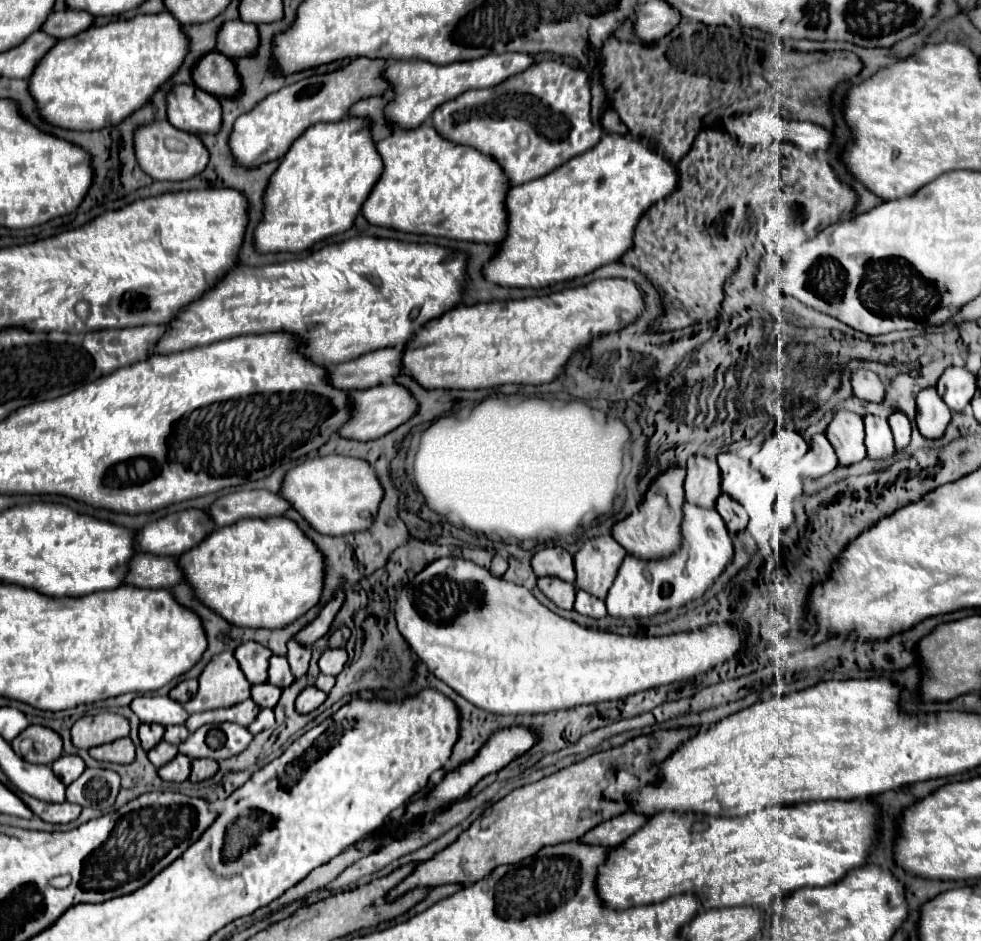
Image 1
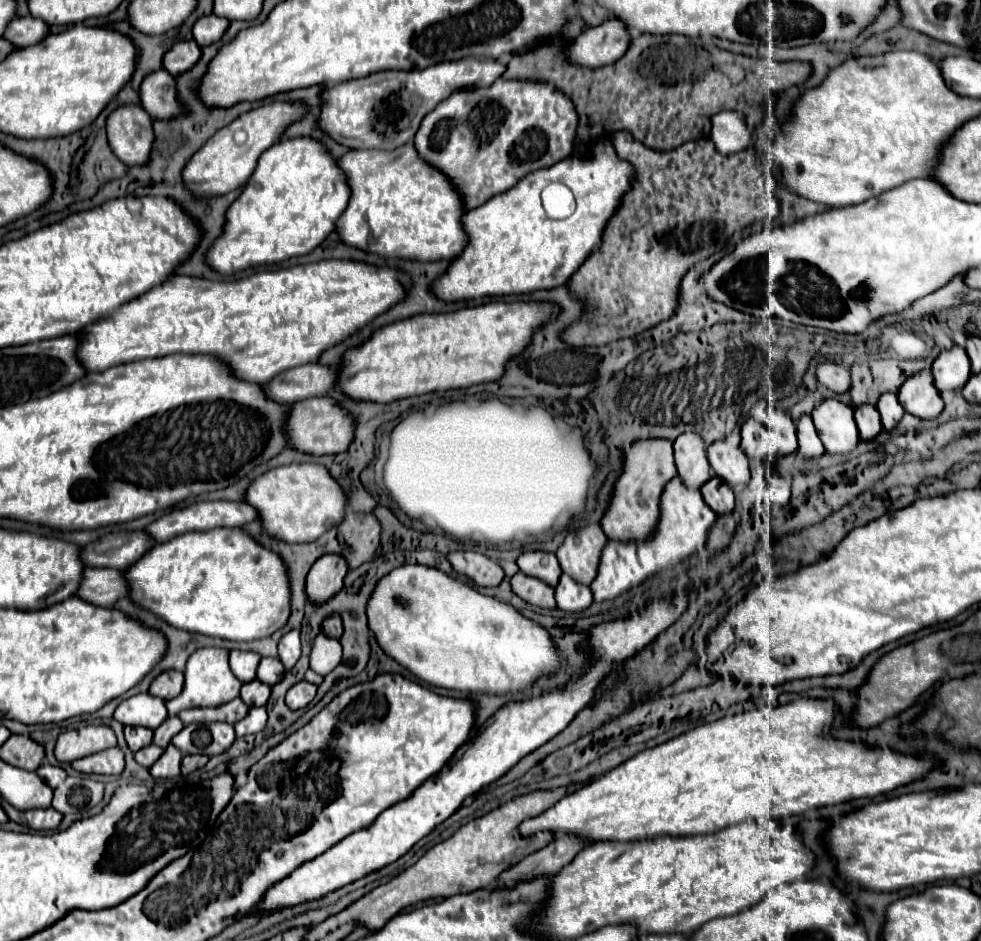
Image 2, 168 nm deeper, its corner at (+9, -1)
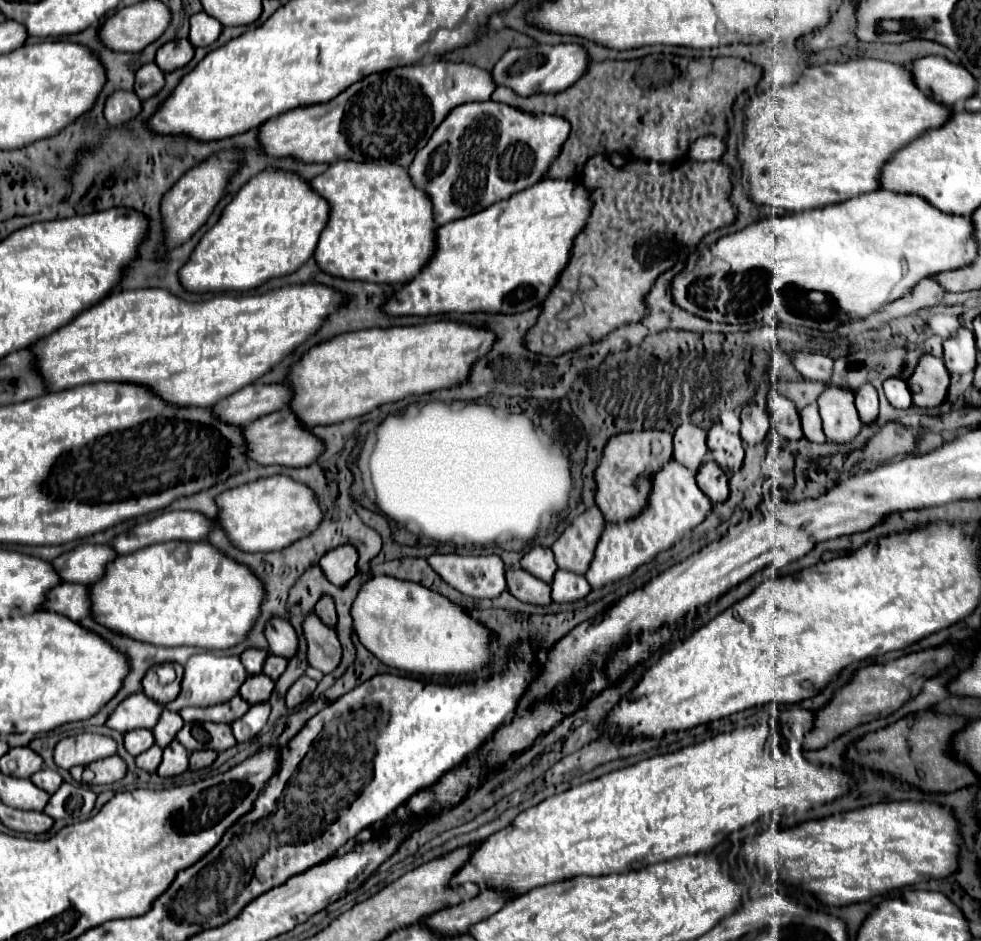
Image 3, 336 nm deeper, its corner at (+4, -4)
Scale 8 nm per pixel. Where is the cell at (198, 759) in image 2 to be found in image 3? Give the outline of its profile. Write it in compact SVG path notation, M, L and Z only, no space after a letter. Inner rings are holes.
M197 750L197 752L191 752L189 768L191 770L199 770L199 768L205 768L205 766L211 766L215 758L217 758L215 750Z

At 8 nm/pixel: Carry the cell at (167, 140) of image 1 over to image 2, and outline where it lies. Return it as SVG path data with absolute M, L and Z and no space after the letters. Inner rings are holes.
M124 105L108 117L108 141L114 155L128 167L148 163L154 143L152 117L138 105Z

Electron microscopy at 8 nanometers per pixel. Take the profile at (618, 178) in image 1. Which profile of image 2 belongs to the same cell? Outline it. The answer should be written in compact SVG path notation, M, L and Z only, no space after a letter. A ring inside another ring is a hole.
M600 139L592 147L590 157L566 157L560 163L540 169L534 173L528 173L520 183L496 197L492 197L488 203L468 211L464 215L464 229L470 237L470 245L464 249L460 257L456 257L448 271L434 281L432 291L444 299L444 301L462 301L462 299L480 299L490 295L520 295L520 293L532 293L538 289L552 289L558 285L564 285L578 269L584 259L588 259L590 251L596 251L596 243L600 243L600 231L604 231L604 223L608 223L608 215L616 211L616 203L620 203L620 195L628 191L628 179L632 179L632 167L624 163L618 157L610 157L610 141ZM552 183L564 183L576 199L576 211L560 221L548 219L544 215L542 203L540 203L540 191Z

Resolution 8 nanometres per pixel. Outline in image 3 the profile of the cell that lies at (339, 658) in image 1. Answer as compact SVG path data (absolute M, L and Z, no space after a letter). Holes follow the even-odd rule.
M307 614L303 622L303 634L307 640L307 662L309 666L329 674L341 660L341 644L333 628L325 626L317 614Z

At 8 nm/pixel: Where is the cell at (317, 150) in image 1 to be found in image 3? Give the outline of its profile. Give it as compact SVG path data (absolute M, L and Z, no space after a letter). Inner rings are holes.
M265 170L235 194L217 224L205 232L179 270L179 282L193 294L227 290L247 292L259 288L269 278L293 274L313 256L327 214L329 204L309 190L303 178Z

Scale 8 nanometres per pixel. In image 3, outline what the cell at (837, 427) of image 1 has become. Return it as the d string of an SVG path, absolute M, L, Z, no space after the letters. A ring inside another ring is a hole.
M829 384L817 400L823 418L823 432L829 440L849 442L857 436L863 422L853 404L853 390Z

